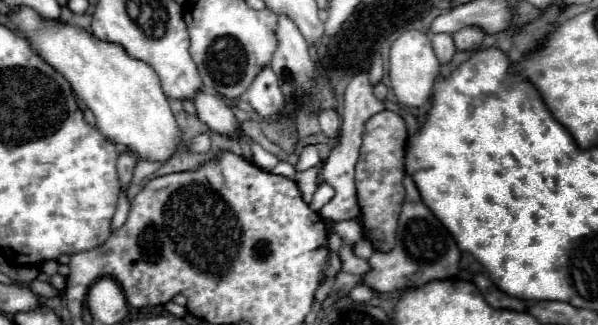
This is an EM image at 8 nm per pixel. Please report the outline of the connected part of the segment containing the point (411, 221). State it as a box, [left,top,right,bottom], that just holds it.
[364,175,460,293]

